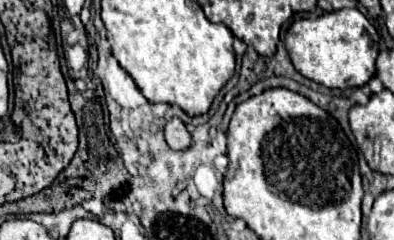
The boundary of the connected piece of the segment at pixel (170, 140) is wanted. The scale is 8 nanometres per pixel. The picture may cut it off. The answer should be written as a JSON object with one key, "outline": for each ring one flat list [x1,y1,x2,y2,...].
{"outline":[[172,117,172,119,166,123,166,127,164,127,164,137,166,137,166,143,170,145,170,149,174,149,174,151,188,149,190,143,192,143,190,132,178,117]]}

